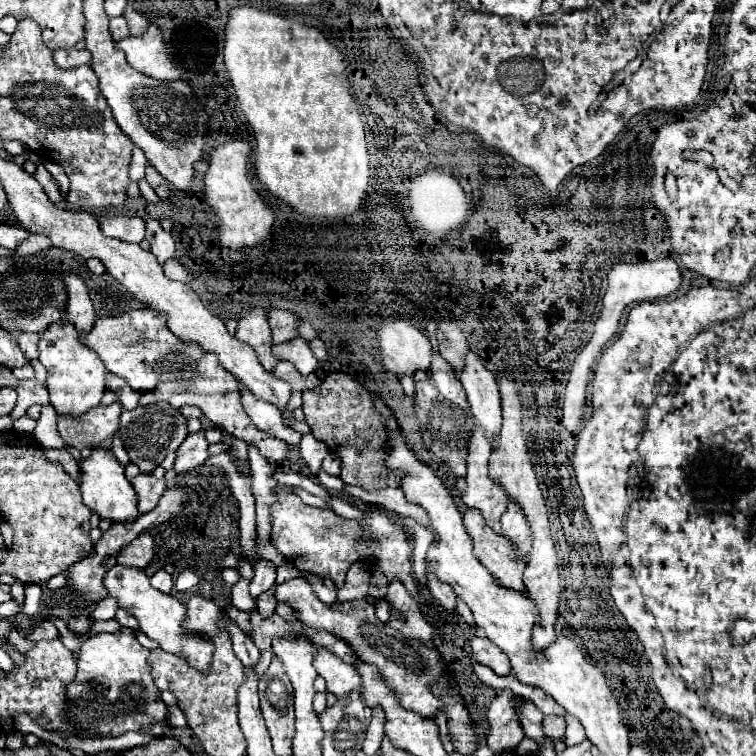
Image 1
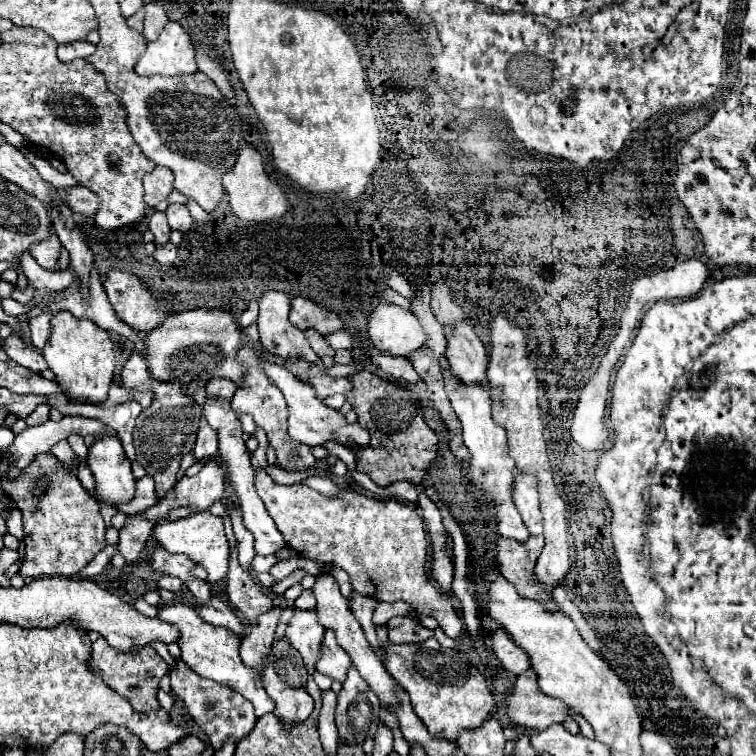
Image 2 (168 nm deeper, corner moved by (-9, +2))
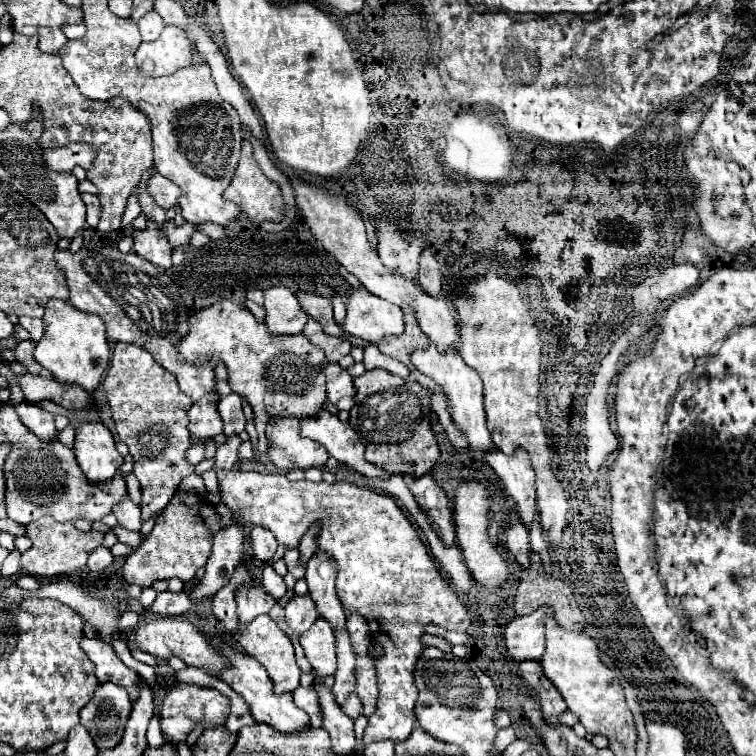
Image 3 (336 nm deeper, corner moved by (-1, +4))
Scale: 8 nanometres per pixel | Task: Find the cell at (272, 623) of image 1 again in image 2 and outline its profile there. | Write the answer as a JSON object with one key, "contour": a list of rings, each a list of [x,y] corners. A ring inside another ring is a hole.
{"contour":[[[233,550],[229,560],[229,578],[227,578],[227,596],[229,602],[241,610],[249,624],[253,626],[257,616],[267,612],[273,604],[273,600],[265,594],[265,588],[255,580],[255,576],[239,566],[237,550]]]}

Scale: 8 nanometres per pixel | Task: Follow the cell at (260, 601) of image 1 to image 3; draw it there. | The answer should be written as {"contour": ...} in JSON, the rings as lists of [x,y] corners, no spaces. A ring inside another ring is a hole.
{"contour":[[[317,522],[317,524],[311,524],[309,530],[307,530],[307,534],[301,538],[299,550],[301,550],[301,560],[303,560],[303,562],[307,562],[307,560],[313,556],[313,552],[317,550],[319,530],[321,530],[321,524],[319,524],[319,522]]]}

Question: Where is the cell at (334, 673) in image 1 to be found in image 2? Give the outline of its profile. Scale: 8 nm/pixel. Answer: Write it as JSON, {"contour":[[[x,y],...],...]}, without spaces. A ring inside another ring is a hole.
{"contour":[[[331,630],[325,632],[325,638],[323,638],[323,654],[321,654],[319,662],[315,664],[315,668],[317,668],[317,672],[329,676],[331,680],[345,682],[345,678],[347,678],[347,670],[351,668],[351,658],[335,642],[335,634],[331,634]]]}

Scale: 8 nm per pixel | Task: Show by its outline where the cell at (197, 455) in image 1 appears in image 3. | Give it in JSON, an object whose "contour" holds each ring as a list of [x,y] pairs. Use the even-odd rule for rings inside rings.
{"contour":[[[213,390],[199,398],[189,410],[189,432],[195,442],[205,442],[215,434],[223,434],[223,420],[217,412],[219,394]]]}

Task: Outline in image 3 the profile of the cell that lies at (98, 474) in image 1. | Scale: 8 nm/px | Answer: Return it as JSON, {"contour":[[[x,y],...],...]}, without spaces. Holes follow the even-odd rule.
{"contour":[[[85,422],[75,432],[75,456],[89,480],[109,480],[123,464],[111,432],[101,422]]]}

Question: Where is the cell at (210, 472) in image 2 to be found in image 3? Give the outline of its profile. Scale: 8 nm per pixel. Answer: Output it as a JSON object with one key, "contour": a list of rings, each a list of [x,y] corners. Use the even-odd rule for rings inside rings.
{"contour":[[[237,434],[227,436],[225,444],[221,444],[217,448],[215,454],[215,468],[233,468],[233,464],[239,458],[239,446],[241,446],[241,438]]]}

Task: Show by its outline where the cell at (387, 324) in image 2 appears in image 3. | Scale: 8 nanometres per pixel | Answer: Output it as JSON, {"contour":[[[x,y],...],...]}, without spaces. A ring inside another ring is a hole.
{"contour":[[[351,288],[347,296],[347,314],[339,324],[345,334],[359,336],[369,344],[381,340],[387,334],[401,334],[405,328],[401,308],[387,304],[373,296],[367,288]]]}

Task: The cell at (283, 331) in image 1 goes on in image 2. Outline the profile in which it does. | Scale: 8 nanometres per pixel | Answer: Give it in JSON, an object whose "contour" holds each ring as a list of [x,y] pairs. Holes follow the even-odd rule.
{"contour":[[[305,298],[291,300],[289,320],[299,330],[315,328],[323,336],[337,332],[337,330],[343,330],[343,322],[339,320],[339,316],[335,312],[329,312],[329,310],[313,304],[311,300],[305,300]]]}

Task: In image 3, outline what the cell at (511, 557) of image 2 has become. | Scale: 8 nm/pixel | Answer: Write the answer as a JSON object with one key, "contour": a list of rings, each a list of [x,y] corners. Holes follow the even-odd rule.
{"contour":[[[541,566],[523,570],[521,584],[515,594],[515,612],[529,614],[547,604],[555,608],[557,620],[563,628],[575,632],[583,632],[587,628],[587,620],[581,614],[573,590],[567,586],[567,582],[547,576]]]}

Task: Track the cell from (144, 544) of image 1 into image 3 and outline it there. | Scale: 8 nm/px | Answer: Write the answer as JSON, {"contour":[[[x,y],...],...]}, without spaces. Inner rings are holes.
{"contour":[[[125,498],[117,506],[113,506],[113,514],[117,516],[117,520],[123,528],[133,530],[133,532],[141,530],[141,510],[129,498]]]}

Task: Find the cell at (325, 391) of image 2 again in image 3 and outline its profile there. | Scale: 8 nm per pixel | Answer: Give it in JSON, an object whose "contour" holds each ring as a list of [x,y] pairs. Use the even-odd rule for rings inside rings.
{"contour":[[[329,364],[325,368],[325,372],[327,372],[327,396],[329,396],[329,400],[331,402],[339,402],[339,398],[343,398],[343,396],[355,396],[353,378],[349,376],[349,372],[341,370],[339,366],[337,368],[333,368],[333,366],[337,366],[337,364]]]}

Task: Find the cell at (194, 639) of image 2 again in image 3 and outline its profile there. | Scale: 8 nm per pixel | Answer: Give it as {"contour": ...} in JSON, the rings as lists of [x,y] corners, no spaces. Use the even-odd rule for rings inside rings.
{"contour":[[[211,640],[211,642],[219,648],[219,652],[223,652],[225,656],[229,656],[229,660],[231,660],[231,668],[227,668],[227,672],[223,672],[223,682],[227,682],[237,694],[241,694],[241,696],[245,698],[245,702],[249,704],[249,708],[251,708],[251,712],[253,712],[253,718],[255,718],[257,722],[269,724],[271,728],[275,728],[275,730],[279,730],[279,732],[283,732],[283,734],[303,732],[305,728],[311,728],[311,720],[309,720],[307,712],[295,706],[291,692],[275,694],[275,690],[273,690],[273,680],[267,676],[265,668],[261,668],[255,658],[237,652],[233,646],[223,644],[221,640]]]}

